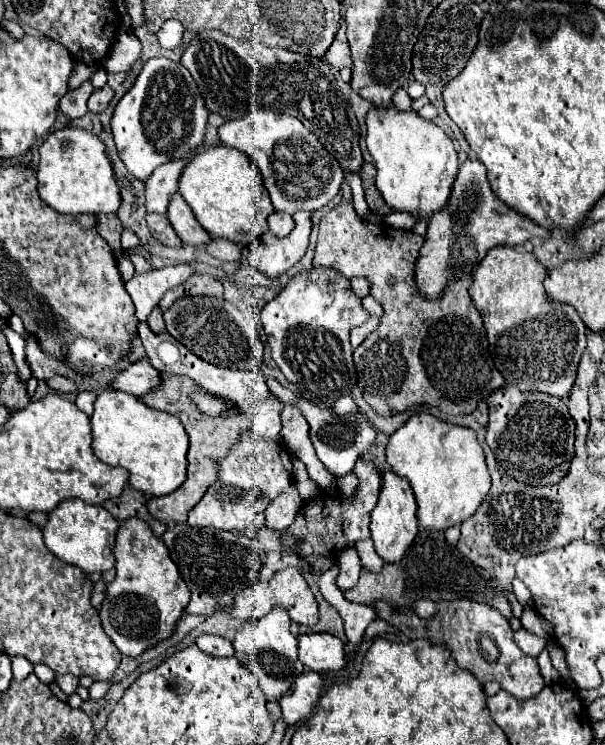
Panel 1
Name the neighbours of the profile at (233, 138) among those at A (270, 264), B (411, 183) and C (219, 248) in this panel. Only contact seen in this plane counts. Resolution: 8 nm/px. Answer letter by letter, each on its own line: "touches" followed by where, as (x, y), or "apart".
A: touches (302, 210)
B: apart
C: apart

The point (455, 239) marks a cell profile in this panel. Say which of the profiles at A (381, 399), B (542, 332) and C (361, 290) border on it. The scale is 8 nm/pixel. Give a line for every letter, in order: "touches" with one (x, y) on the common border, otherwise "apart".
A: touches (417, 283)
B: touches (489, 250)
C: apart

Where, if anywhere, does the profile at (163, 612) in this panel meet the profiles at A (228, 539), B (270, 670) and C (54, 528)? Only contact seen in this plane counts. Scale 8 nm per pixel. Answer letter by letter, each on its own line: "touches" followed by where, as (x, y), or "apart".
A: touches (178, 571)
B: apart
C: touches (113, 545)

